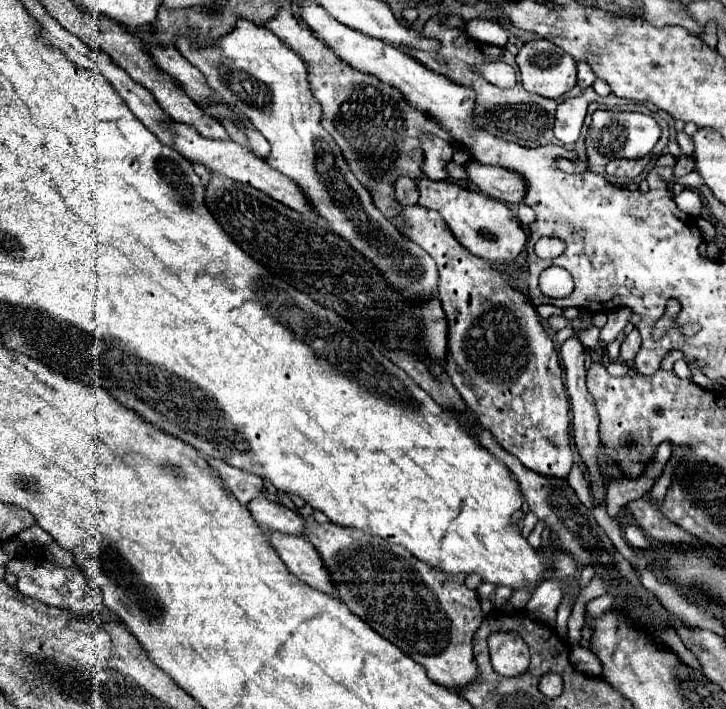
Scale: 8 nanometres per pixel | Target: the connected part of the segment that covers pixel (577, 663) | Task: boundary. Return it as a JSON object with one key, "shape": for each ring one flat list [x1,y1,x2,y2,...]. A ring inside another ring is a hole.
{"shape":[[573,647,571,649,571,663,577,671,581,671,585,675,593,675,593,677,603,675,603,667,601,667,599,657,585,647]]}

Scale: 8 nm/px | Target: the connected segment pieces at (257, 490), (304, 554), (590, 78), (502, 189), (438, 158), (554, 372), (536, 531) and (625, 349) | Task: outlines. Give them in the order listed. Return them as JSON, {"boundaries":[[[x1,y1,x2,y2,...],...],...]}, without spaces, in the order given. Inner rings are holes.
{"boundaries":[[[209,459,209,463,219,471,221,479,229,485,231,493,235,495,235,499,241,505,247,505,247,503,251,503,251,499,265,495,263,481,257,475,241,471,241,469,235,469,235,467,219,461,219,459]],[[271,533,271,545,287,565,287,569,299,577,309,587,335,595,335,583,331,583,331,575,327,567,323,567,323,559,319,559,319,551,311,547,311,543,303,537,295,535,279,535]],[[579,61,577,63,577,71,579,71,579,83,577,85,581,89,587,89,587,87,591,87,595,83,595,75,593,75,593,71,591,71,591,67,587,63]],[[475,159,465,163,467,179,485,195,503,201,503,203,519,203,525,195,525,181,521,175,507,171,503,167,479,165]],[[425,131,419,135,419,141,421,141,421,149,425,153,425,163,421,167,423,173,435,181,447,179,445,165,453,155,453,147,445,139,441,139,439,135,425,133]],[[407,205,397,209,397,215,391,219,397,229,423,247,437,263,439,285,437,297,447,313,449,321,449,357,447,373,461,393,467,407,477,415,479,423,493,433,501,447,513,453,525,467,541,475,567,477,573,465,573,451,569,443,569,397,563,385,563,369,559,365,557,351,553,341,547,337,545,329,539,323,537,311,531,301,517,289,513,289,497,269,493,269,485,259,471,255,459,241,453,239,449,227,443,223,437,211,431,211,421,205]],[[538,521,535,525,532,532,527,537,528,543,533,547,534,549,539,549,539,546,542,541,542,532,545,529,546,525,544,521]],[[633,329,633,331,627,335,627,339,621,343,621,359,623,359,625,363,633,363,635,355,639,353,639,347,641,347,641,339,639,339,637,329]]]}

